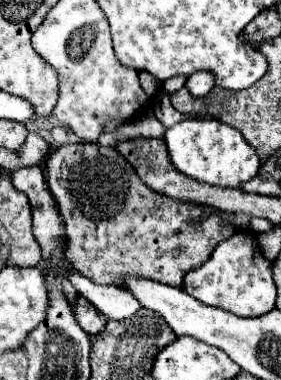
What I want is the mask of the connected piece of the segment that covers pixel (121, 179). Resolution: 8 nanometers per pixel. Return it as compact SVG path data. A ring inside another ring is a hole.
M78 142L52 150L46 158L46 182L66 222L66 236L70 238L66 258L72 262L74 270L94 284L124 286L126 276L138 276L180 288L184 274L206 262L216 244L234 234L234 226L224 224L222 216L204 216L202 204L180 202L148 188L118 150L100 146L98 142ZM192 218L202 220L198 230L188 230L188 220Z

